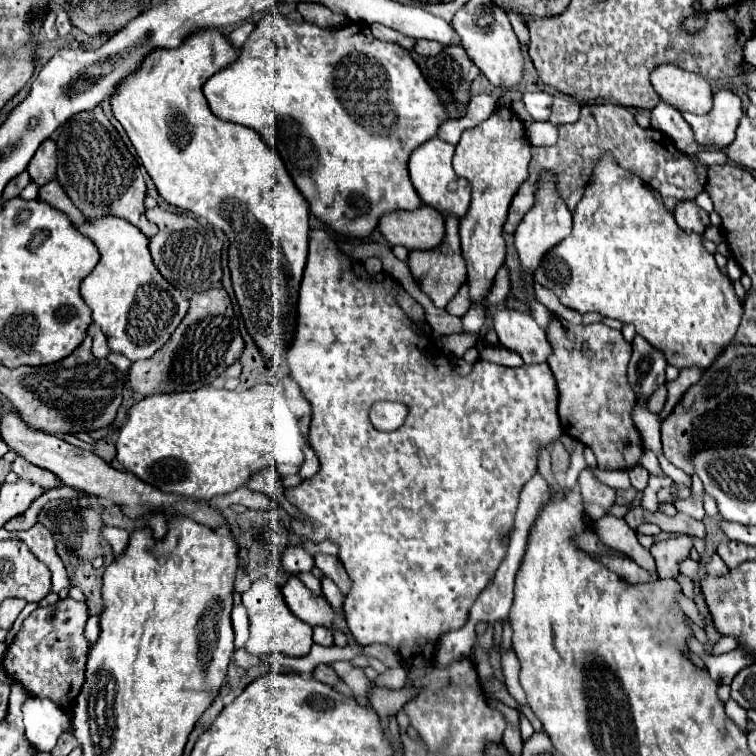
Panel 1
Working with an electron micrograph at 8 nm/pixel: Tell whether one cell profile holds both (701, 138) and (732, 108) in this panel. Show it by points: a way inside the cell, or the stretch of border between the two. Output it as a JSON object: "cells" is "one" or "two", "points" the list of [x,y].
{"cells":"one","points":[[731,127]]}

